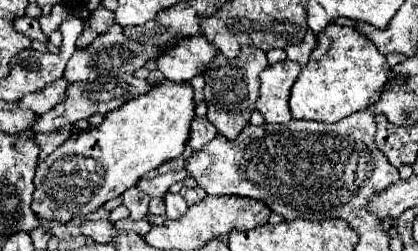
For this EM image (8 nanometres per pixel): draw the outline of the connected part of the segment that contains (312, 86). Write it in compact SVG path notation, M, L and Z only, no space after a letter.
M328 24L328 28L316 36L316 48L292 86L290 112L300 120L338 122L352 112L364 110L370 104L370 98L388 82L390 76L392 70L386 56L378 52L374 42L356 28Z

